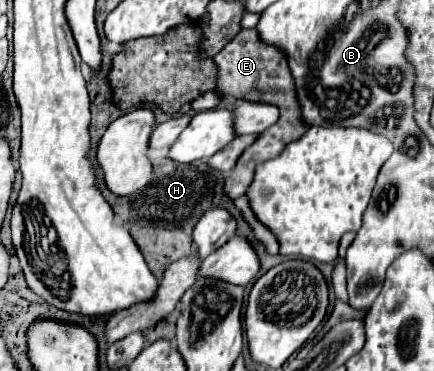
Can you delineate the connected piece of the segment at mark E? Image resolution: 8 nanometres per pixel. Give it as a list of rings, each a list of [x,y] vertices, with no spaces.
[[[245,29],[239,31],[237,37],[233,37],[233,41],[229,41],[215,57],[213,57],[215,65],[217,65],[217,87],[215,91],[221,97],[233,97],[233,99],[243,99],[243,101],[263,101],[269,105],[279,107],[279,121],[275,125],[271,125],[269,129],[261,131],[259,137],[255,139],[253,145],[249,145],[241,157],[237,159],[237,165],[233,167],[233,171],[225,177],[225,195],[235,201],[237,197],[241,197],[251,179],[253,179],[253,171],[255,165],[259,165],[261,161],[273,159],[281,153],[281,149],[285,149],[287,143],[299,139],[307,129],[301,125],[301,109],[299,109],[299,101],[297,101],[297,93],[295,93],[295,83],[293,77],[289,73],[287,67],[287,59],[285,55],[269,45],[263,45],[263,41],[257,37],[255,29]]]

